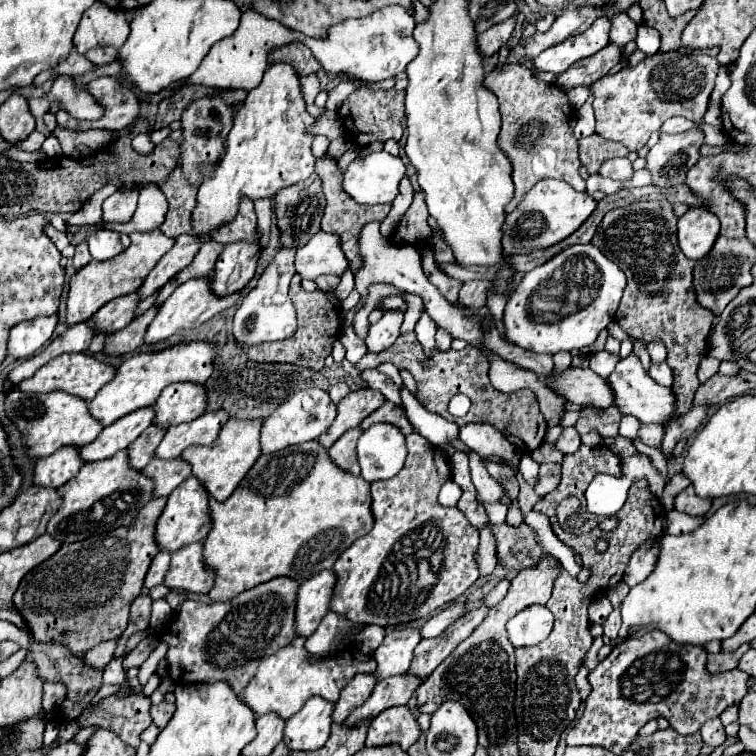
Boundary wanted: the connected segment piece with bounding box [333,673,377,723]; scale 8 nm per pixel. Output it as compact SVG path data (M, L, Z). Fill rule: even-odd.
M361 673L355 675L349 685L341 691L339 701L335 703L335 711L333 711L333 721L341 723L345 721L357 707L361 707L361 703L371 695L373 687L377 683L377 677L373 673Z

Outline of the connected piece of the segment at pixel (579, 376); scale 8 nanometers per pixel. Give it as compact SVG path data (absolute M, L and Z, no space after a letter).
M565 369L555 377L549 375L549 387L569 403L595 405L603 409L613 405L613 389L607 379L599 377L591 369Z

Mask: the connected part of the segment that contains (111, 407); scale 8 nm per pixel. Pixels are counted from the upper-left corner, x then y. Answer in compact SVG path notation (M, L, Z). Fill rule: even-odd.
M191 341L191 343L177 343L171 345L163 351L155 351L155 353L137 353L129 359L125 359L121 363L121 367L117 369L117 375L111 383L107 383L93 401L89 401L89 411L93 417L97 417L103 427L111 425L113 421L117 421L119 417L153 405L153 399L157 399L157 395L161 395L161 391L177 381L193 381L193 383L205 383L205 379L209 379L209 375L213 373L213 365L215 365L215 343L211 341Z

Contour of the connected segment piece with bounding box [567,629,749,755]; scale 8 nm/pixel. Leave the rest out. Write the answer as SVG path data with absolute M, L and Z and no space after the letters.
M647 631L639 639L619 643L607 659L591 673L591 693L585 701L583 717L567 735L567 745L601 745L617 755L633 743L639 729L659 715L669 719L679 735L695 735L703 723L719 717L729 705L747 693L749 675L733 669L721 675L705 671L707 651L703 647L677 645L661 631Z

